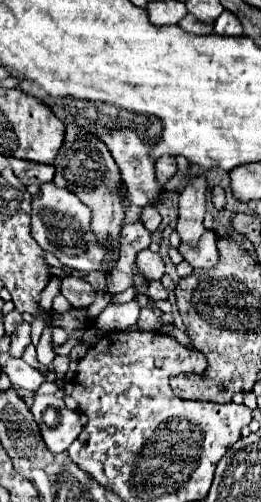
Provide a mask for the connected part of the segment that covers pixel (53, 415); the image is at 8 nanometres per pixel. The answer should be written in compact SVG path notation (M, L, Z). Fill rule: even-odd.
M35 395L31 413L51 453L67 451L67 447L77 439L83 429L79 415L67 409L63 399L55 395Z

